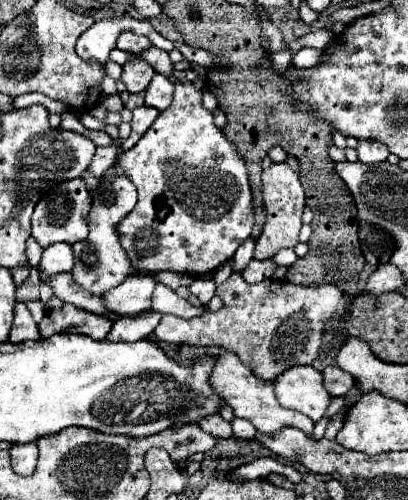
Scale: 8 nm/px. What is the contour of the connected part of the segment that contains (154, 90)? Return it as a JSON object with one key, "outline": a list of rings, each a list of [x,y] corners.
{"outline":[[[156,73],[146,89],[146,105],[158,111],[168,109],[172,103],[172,91],[174,91],[174,83],[166,75]]]}

